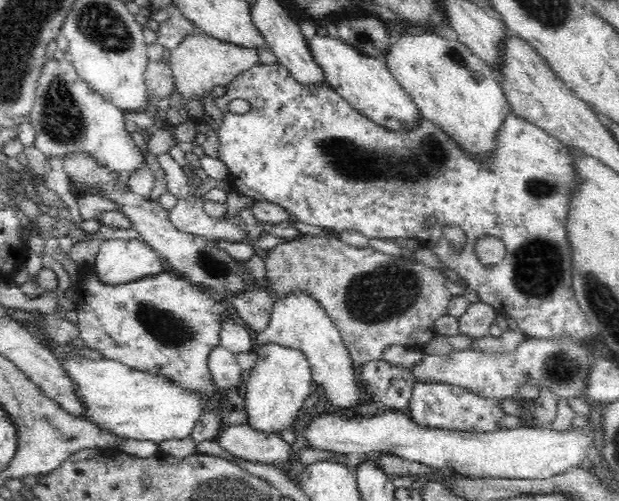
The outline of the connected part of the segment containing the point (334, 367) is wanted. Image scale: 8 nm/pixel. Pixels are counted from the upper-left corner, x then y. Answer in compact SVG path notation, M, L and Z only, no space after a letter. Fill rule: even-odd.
M292 291L284 299L277 299L268 328L252 337L252 344L262 347L266 343L278 343L283 347L294 347L304 352L312 368L312 379L324 388L327 398L336 407L358 406L360 388L354 378L355 365L348 348L345 347L340 331L325 314L318 301L306 291Z

